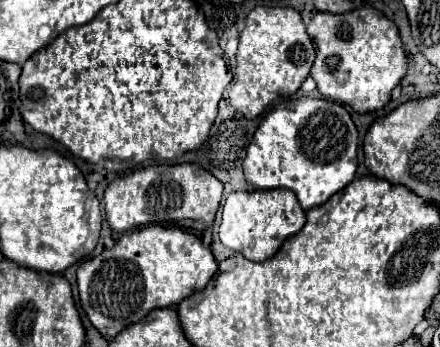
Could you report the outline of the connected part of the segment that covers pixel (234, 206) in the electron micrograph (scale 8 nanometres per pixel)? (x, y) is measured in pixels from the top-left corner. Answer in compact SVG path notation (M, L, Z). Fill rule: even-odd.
M287 188L233 192L227 196L223 206L219 238L227 248L241 252L245 258L253 262L263 262L275 256L281 244L289 236L299 232L305 222L307 222L305 210L301 208L297 196Z

